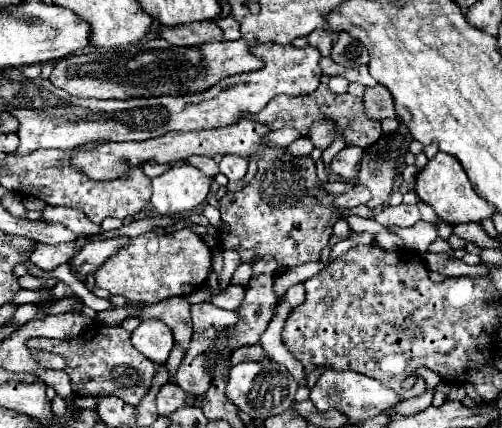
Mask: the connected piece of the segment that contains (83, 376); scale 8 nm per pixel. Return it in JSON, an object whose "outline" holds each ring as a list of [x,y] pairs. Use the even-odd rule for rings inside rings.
{"outline":[[[94,324],[94,328],[86,330],[78,338],[66,338],[66,340],[30,338],[26,346],[42,348],[42,350],[64,356],[66,372],[72,380],[72,390],[76,396],[96,396],[96,398],[116,396],[132,406],[140,404],[140,400],[148,394],[156,372],[164,366],[140,354],[130,342],[130,332],[126,332],[122,326]]]}

